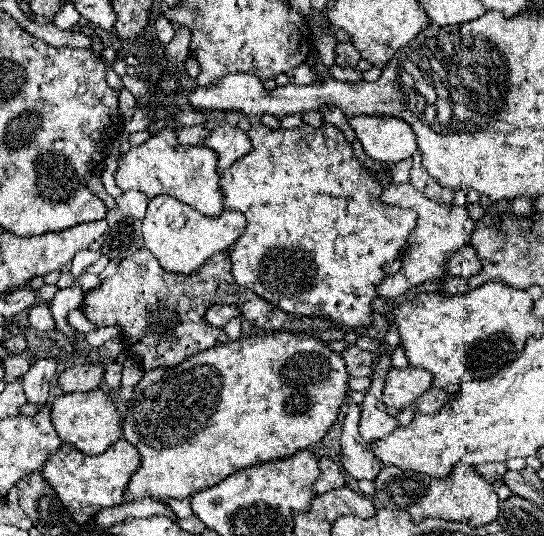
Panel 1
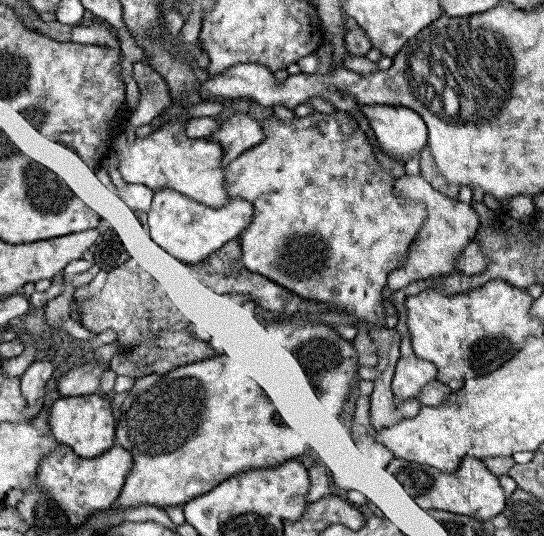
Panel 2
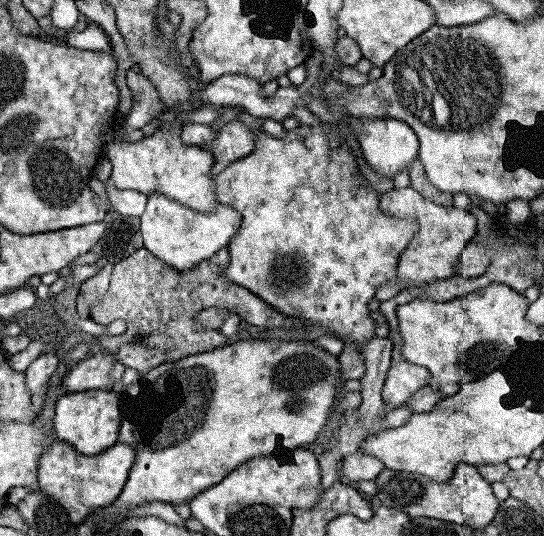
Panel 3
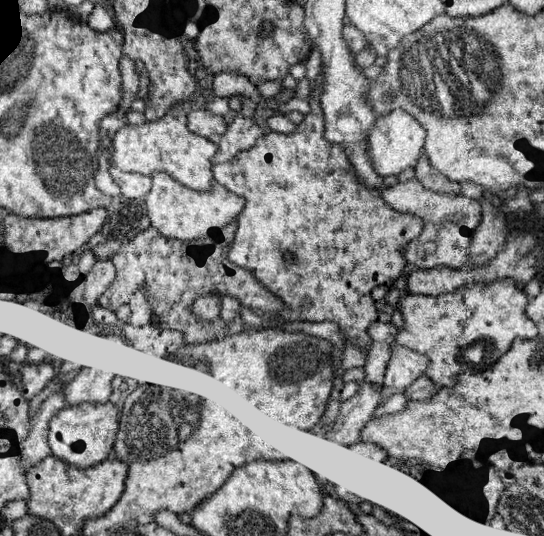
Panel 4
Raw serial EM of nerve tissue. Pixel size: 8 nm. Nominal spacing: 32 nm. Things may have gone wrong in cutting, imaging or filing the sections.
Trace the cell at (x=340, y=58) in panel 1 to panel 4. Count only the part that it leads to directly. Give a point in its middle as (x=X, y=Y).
(x=357, y=40)

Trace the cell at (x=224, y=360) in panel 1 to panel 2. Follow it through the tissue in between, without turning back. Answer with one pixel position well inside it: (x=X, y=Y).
(x=185, y=430)

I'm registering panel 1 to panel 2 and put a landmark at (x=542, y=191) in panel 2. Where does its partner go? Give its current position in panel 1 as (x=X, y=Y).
(x=539, y=194)

